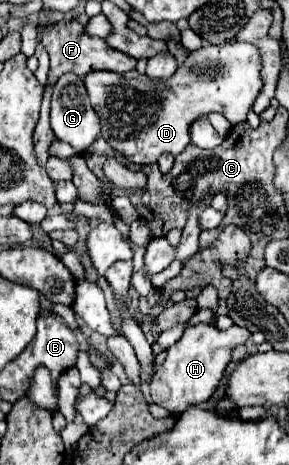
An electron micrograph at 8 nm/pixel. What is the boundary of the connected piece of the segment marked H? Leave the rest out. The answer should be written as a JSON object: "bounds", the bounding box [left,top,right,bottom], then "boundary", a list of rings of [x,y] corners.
{"bounds":[150,324,250,416],"boundary":[[[196,324],[186,328],[184,336],[166,350],[164,364],[150,378],[150,396],[152,402],[166,408],[172,416],[180,416],[188,406],[208,402],[216,392],[226,366],[230,364],[232,348],[244,344],[250,338],[250,330],[232,326],[222,332],[212,324]]]}

